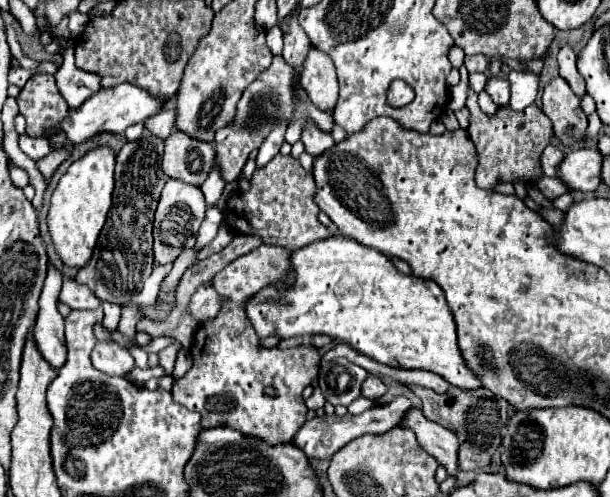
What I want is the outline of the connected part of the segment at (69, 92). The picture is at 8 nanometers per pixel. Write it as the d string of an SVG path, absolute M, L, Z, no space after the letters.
M73 37L68 39L64 62L62 62L60 70L56 72L58 90L66 98L70 108L78 108L84 100L88 100L92 94L96 94L102 88L98 74L90 74L86 70L76 68L76 64L74 64L75 41Z

